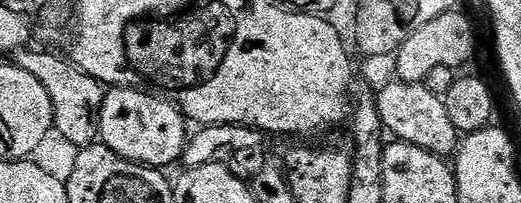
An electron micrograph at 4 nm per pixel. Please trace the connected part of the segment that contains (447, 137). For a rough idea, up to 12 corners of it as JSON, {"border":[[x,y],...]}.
{"border":[[418,82],[379,87],[393,139],[455,155],[458,132],[441,95]]}

